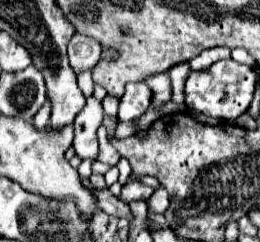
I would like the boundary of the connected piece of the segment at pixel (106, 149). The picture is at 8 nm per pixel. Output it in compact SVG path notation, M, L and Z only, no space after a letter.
M104 125L98 128L97 137L100 150L97 160L110 166L116 166L121 156L111 145L111 143L109 143L109 140L107 138L107 129Z

